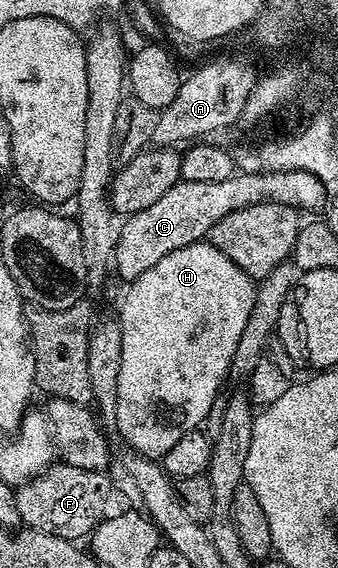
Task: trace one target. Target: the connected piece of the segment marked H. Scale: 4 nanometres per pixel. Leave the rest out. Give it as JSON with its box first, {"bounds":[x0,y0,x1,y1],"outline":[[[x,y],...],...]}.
{"bounds":[115,242,257,458],"outline":[[[208,242],[183,246],[183,250],[171,250],[151,270],[143,270],[139,278],[128,285],[121,300],[121,333],[123,334],[123,358],[119,362],[119,382],[115,398],[116,435],[126,440],[128,447],[141,456],[164,458],[167,450],[183,438],[183,434],[197,430],[207,410],[226,383],[231,358],[251,308],[255,306],[257,284],[223,250]]]}

